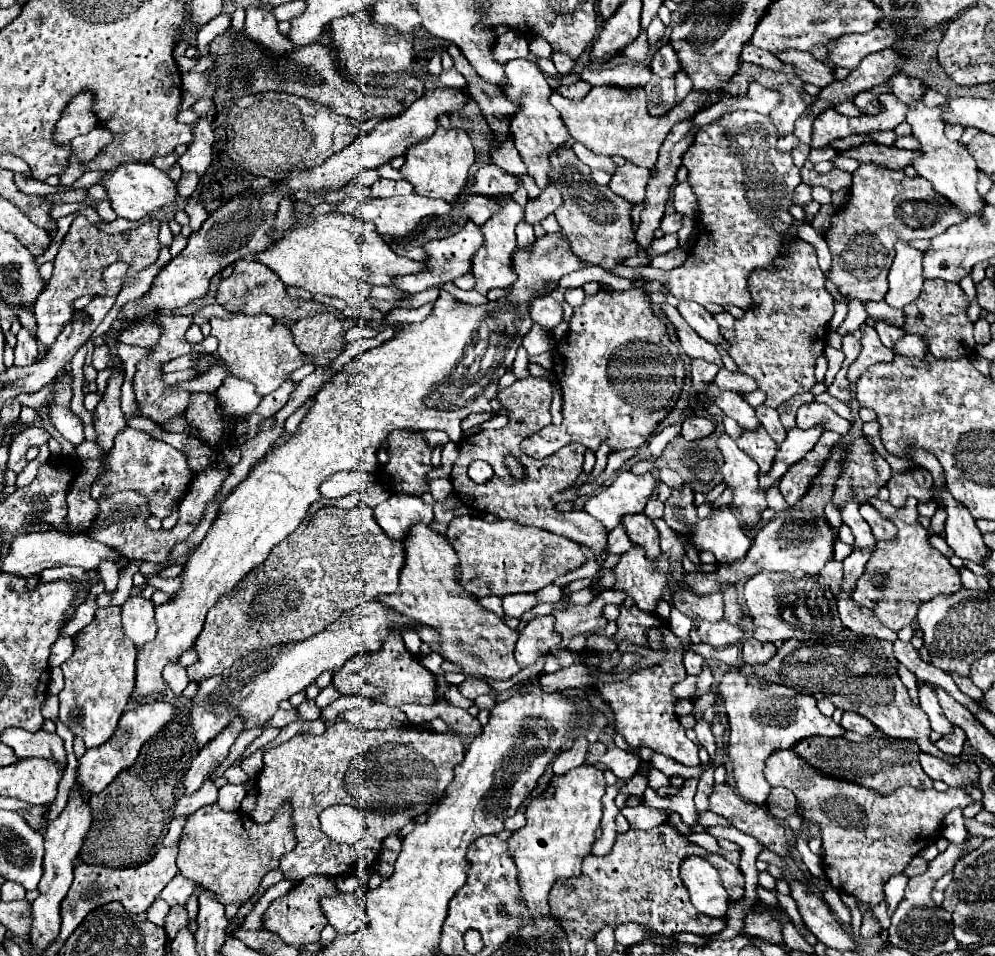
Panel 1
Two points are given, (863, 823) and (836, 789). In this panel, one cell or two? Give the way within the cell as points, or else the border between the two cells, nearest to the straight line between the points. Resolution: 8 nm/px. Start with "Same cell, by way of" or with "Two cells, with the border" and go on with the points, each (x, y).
Same cell, by way of (847, 810)

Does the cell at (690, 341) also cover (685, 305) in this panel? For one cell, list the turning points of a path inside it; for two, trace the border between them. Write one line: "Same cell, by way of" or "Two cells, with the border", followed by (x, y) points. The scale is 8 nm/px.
Two cells, with the border (677, 308), (682, 318), (702, 338), (716, 345)

